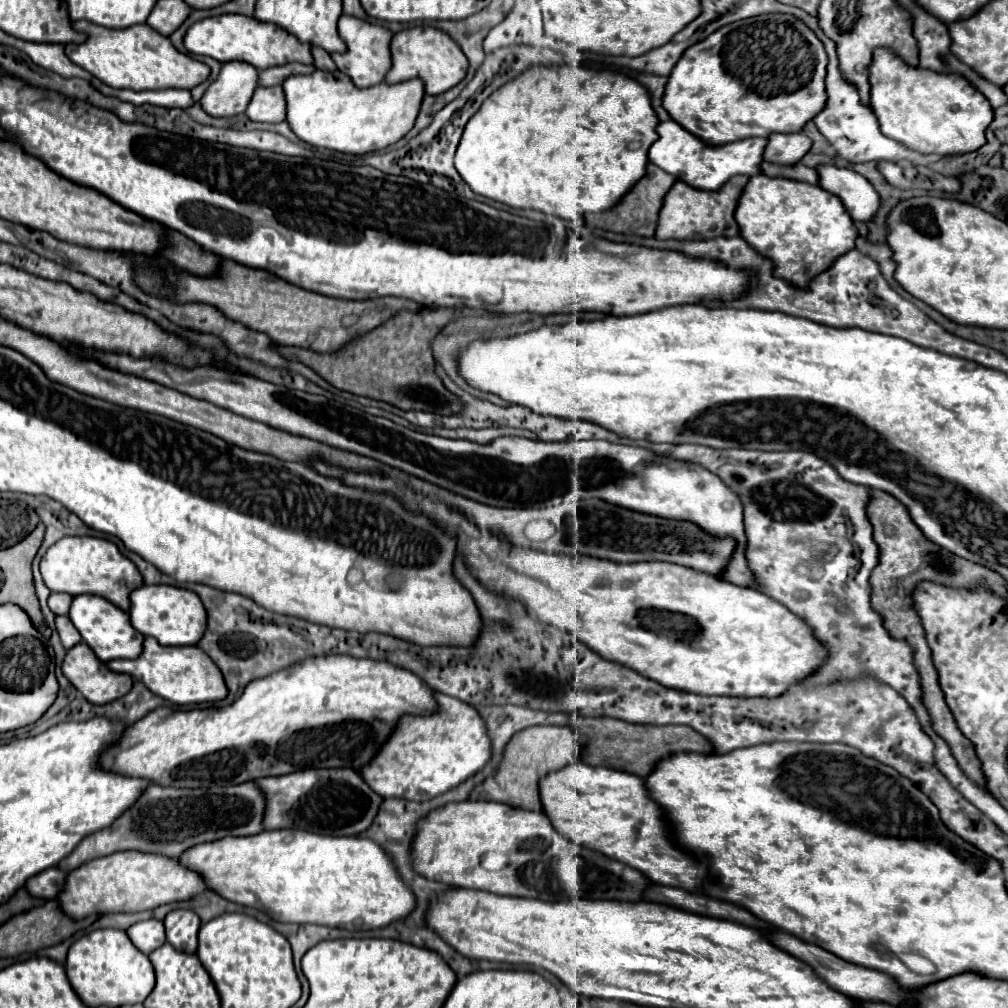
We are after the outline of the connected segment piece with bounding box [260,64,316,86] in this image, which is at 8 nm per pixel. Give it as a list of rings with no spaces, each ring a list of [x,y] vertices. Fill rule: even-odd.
[[[304,64],[276,66],[276,68],[260,72],[260,86],[278,86],[278,84],[282,84],[284,78],[288,78],[292,74],[312,74],[314,70],[316,70],[314,66],[304,66]]]

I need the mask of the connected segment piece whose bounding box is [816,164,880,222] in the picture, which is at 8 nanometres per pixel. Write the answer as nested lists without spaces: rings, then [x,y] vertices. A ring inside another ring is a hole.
[[[820,164],[816,170],[820,188],[836,194],[854,220],[872,220],[872,212],[876,212],[876,208],[880,206],[880,196],[872,188],[872,184],[864,180],[864,176],[850,168],[838,168],[834,164]]]

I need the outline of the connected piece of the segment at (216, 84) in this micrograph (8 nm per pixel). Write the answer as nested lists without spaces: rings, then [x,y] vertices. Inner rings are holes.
[[[228,62],[220,76],[208,86],[200,104],[204,112],[216,118],[230,118],[246,112],[254,90],[258,88],[258,70],[252,64]]]

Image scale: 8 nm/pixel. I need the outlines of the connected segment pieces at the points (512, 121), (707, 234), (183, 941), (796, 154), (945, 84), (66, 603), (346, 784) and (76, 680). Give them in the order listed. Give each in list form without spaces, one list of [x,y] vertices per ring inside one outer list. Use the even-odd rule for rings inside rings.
[[[536,64],[492,92],[468,120],[456,152],[456,170],[480,196],[512,208],[534,208],[564,220],[580,220],[584,214],[612,208],[644,176],[656,124],[650,94],[636,80],[572,64]]]
[[[734,176],[730,182],[726,182],[720,192],[704,192],[698,188],[692,188],[684,182],[676,182],[668,194],[664,196],[660,214],[658,214],[658,228],[656,228],[656,238],[666,240],[666,238],[700,238],[700,240],[710,240],[716,236],[736,236],[738,234],[738,224],[734,220],[734,210],[736,202],[748,182],[748,176]]]
[[[172,910],[164,918],[166,940],[180,952],[194,954],[198,948],[200,918],[192,910]]]
[[[772,134],[764,150],[764,160],[772,164],[796,164],[810,150],[812,140],[804,134]]]
[[[876,48],[872,64],[868,68],[870,72],[870,108],[874,110],[880,130],[900,140],[902,144],[908,144],[924,154],[964,154],[978,150],[982,144],[986,144],[984,132],[988,124],[994,118],[992,106],[986,100],[984,94],[980,94],[964,76],[958,74],[940,74],[926,68],[914,68],[908,66],[898,54],[894,54],[890,48]]]
[[[50,594],[50,598],[48,598],[48,606],[54,614],[68,614],[70,604],[72,604],[70,594]]]
[[[308,768],[268,780],[254,780],[264,794],[264,830],[300,828],[328,836],[356,836],[364,832],[376,818],[382,796],[372,792],[352,768]]]
[[[80,642],[68,650],[62,672],[92,704],[108,704],[122,698],[132,688],[132,676],[112,672],[106,664],[102,668],[102,662],[86,642]]]

